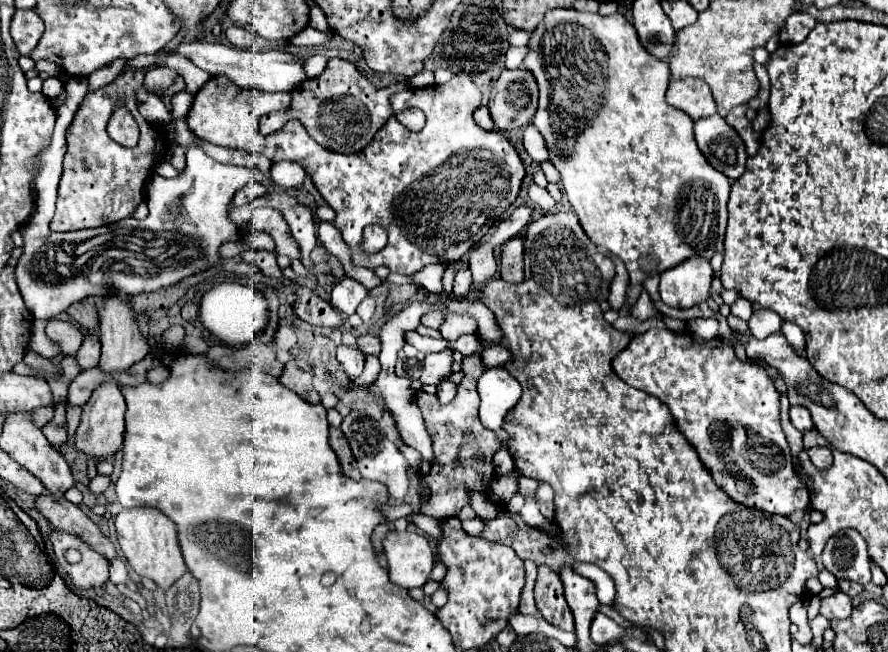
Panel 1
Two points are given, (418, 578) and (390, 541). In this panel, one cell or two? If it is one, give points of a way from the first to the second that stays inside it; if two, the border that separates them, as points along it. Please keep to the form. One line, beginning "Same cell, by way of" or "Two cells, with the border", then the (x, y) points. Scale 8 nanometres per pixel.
Same cell, by way of (401, 562)

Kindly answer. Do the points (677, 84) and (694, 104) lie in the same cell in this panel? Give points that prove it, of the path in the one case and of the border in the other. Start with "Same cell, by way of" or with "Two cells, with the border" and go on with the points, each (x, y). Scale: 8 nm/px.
Same cell, by way of (690, 94)

